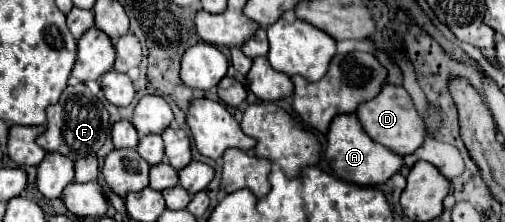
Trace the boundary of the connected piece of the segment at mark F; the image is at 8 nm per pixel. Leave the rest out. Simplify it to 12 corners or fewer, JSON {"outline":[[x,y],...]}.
{"outline":[[85,84],[47,108],[37,144],[75,162],[109,138],[107,108]]}

